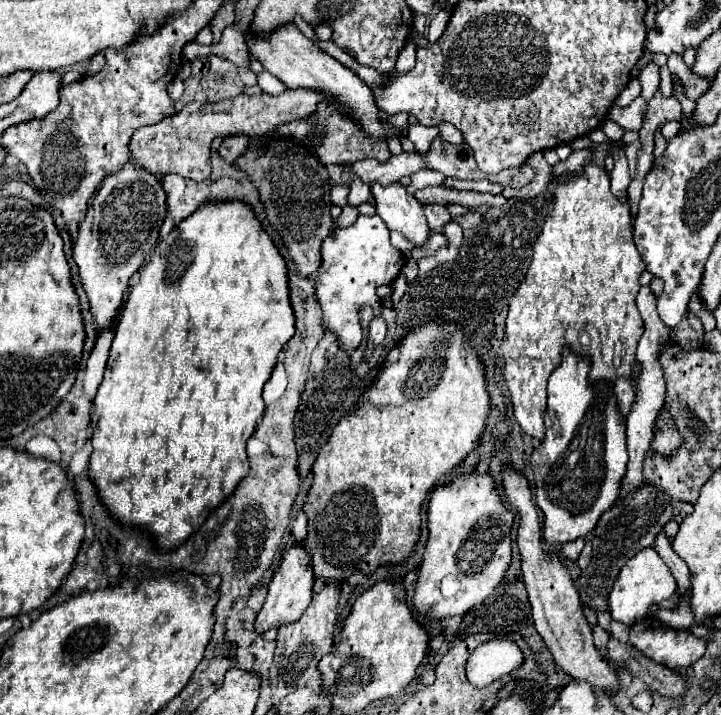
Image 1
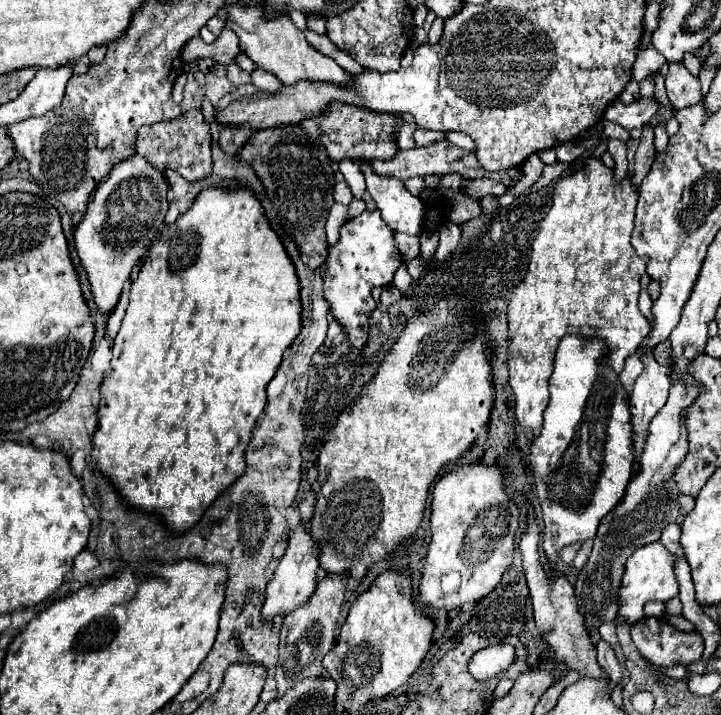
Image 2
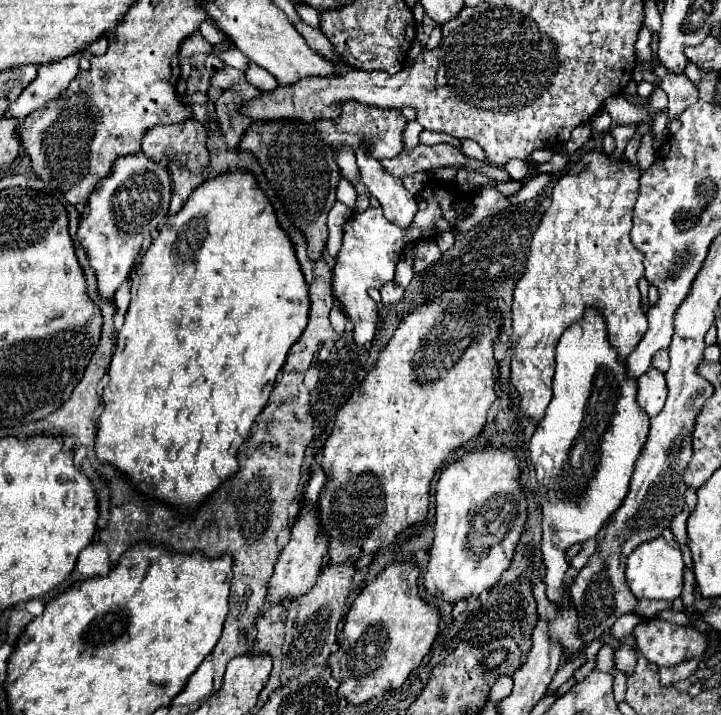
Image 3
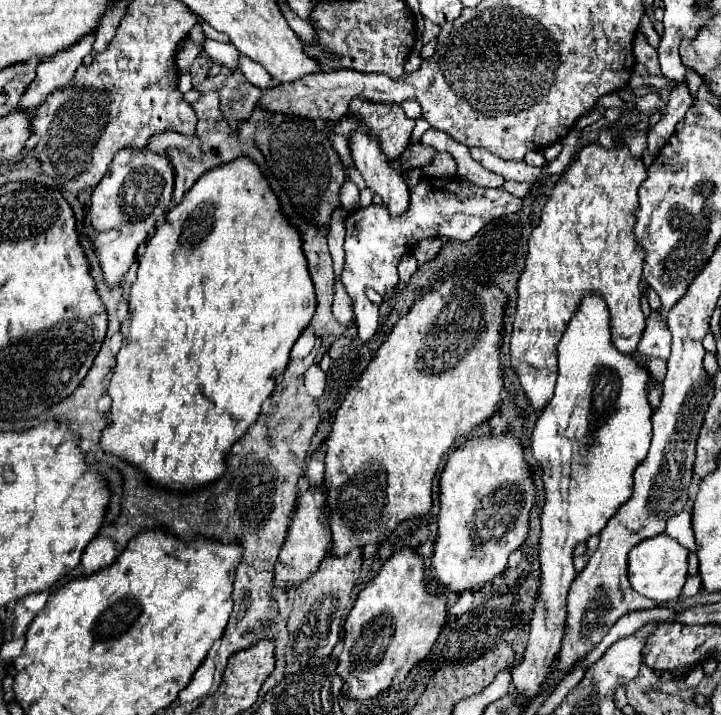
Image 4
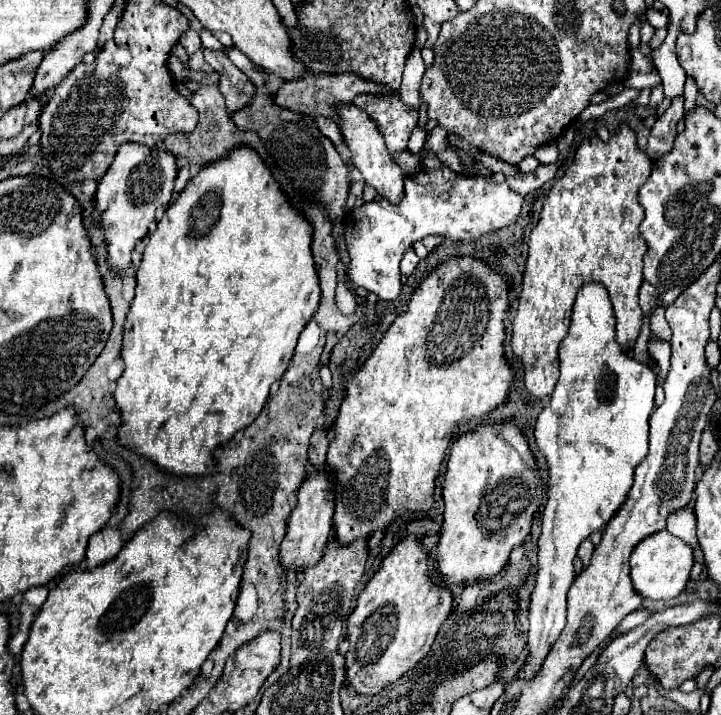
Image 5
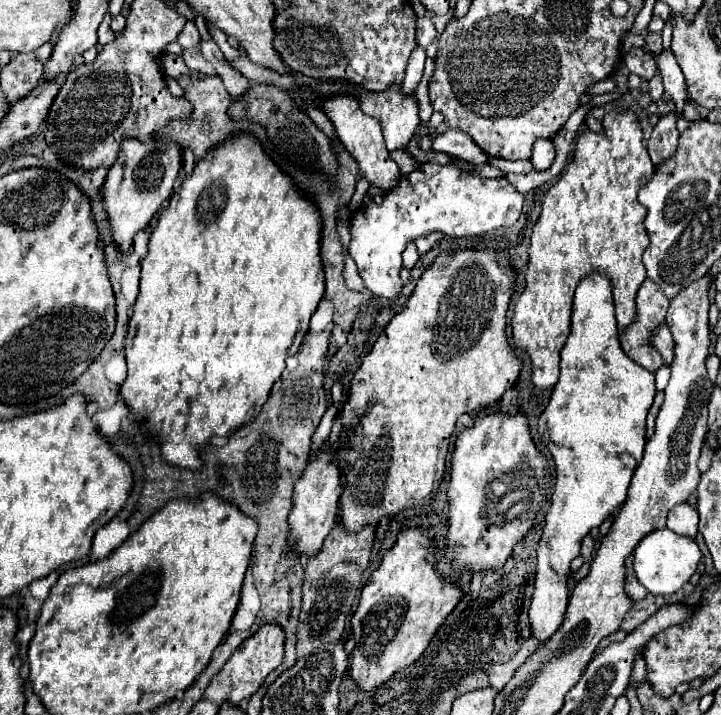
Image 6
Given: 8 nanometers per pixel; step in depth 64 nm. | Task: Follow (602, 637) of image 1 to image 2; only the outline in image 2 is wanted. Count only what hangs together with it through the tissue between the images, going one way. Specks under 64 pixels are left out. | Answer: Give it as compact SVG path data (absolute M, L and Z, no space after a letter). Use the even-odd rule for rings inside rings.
M600 640L598 646L596 646L596 650L598 650L598 664L600 664L600 668L604 672L608 672L612 688L620 686L620 682L622 682L622 666L620 666L620 662L618 662L612 646L606 644L604 640Z

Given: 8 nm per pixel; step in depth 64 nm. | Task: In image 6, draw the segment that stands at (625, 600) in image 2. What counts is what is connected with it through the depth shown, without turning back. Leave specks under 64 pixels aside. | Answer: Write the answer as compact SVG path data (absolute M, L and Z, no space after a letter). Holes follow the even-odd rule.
M662 528L662 530L654 530L648 536L644 536L644 540L640 540L640 544L636 546L634 572L638 576L638 582L644 584L650 594L654 594L654 596L674 594L690 580L690 576L696 572L700 560L702 560L702 552L694 538L678 536L676 532Z

